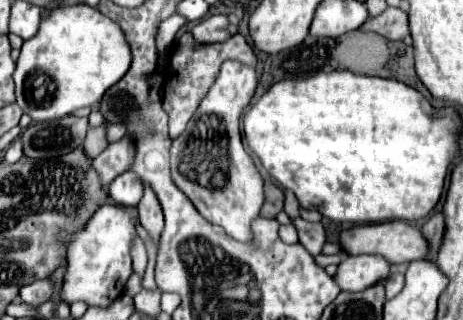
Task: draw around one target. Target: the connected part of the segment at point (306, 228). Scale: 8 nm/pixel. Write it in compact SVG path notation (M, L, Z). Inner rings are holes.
M296 217L296 219L292 219L292 225L296 227L300 243L306 247L306 251L310 255L320 255L322 245L326 241L322 223L310 223L310 221L302 221L300 217Z

